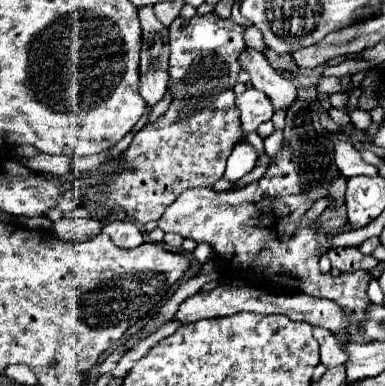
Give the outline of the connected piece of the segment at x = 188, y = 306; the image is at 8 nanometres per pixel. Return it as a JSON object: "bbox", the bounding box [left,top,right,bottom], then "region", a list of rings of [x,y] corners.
{"bbox":[174,284,344,332],"region":[[[220,284],[218,288],[210,290],[210,292],[196,292],[194,296],[186,298],[174,320],[180,324],[190,324],[190,322],[198,322],[202,318],[220,318],[220,316],[232,316],[238,312],[258,312],[258,314],[284,314],[290,320],[304,320],[312,326],[324,326],[332,332],[336,332],[342,322],[344,322],[344,312],[336,302],[330,300],[320,300],[320,298],[310,298],[306,294],[274,294],[274,292],[266,292],[264,290],[256,290],[256,288],[248,288],[248,286],[228,286],[228,284]]]}

